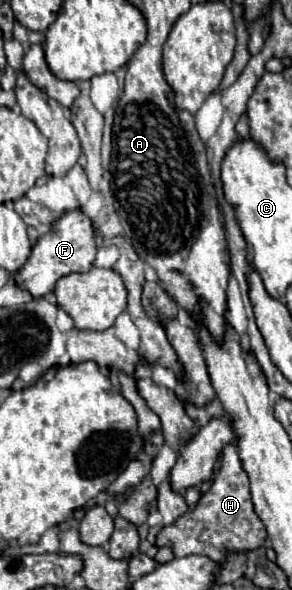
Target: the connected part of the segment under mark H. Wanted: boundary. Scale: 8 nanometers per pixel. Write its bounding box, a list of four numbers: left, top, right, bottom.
[157,442,267,562]

